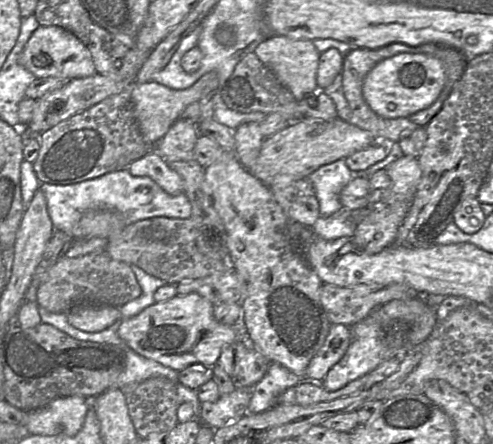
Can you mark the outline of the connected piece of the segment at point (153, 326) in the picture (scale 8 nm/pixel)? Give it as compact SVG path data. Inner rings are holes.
M198 293L177 295L165 302L155 302L138 315L123 321L118 334L139 355L178 372L197 363L213 367L226 345L246 337L243 328L216 321L213 309L214 305Z

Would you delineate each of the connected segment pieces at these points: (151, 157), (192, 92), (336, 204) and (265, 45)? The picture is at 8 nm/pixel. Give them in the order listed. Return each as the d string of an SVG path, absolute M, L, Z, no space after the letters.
M151 150L143 157L133 161L127 169L133 176L151 178L170 195L184 192L182 177L156 150Z
M215 71L206 73L193 86L185 90L171 89L153 81L134 84L129 89L129 94L145 142L149 145L157 144L166 135L175 121L179 119L181 113L188 105L199 102L202 98L218 89L219 79Z
M339 159L319 167L307 177L314 187L320 216L331 216L343 208L340 193L353 179L353 174L345 159Z
M273 35L260 43L254 52L275 73L297 102L302 100L306 94L319 90L316 75L321 53L317 51L311 40Z

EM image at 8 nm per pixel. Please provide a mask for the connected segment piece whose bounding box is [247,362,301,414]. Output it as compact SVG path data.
M271 362L262 380L252 387L247 413L256 414L272 408L277 405L277 398L283 391L299 382L301 379L296 374Z

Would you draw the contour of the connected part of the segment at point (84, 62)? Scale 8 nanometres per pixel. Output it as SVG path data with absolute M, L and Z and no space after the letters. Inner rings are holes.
M40 25L27 41L18 62L36 76L60 78L84 78L95 75L96 68L91 53L72 32L60 26Z

